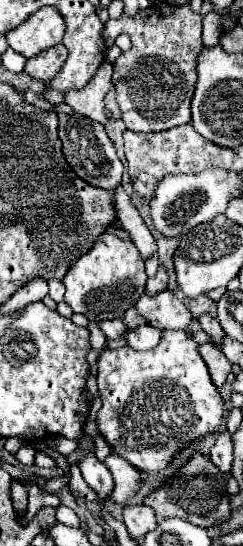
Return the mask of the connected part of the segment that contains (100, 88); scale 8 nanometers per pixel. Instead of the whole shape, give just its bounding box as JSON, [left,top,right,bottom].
[63,58,113,124]

